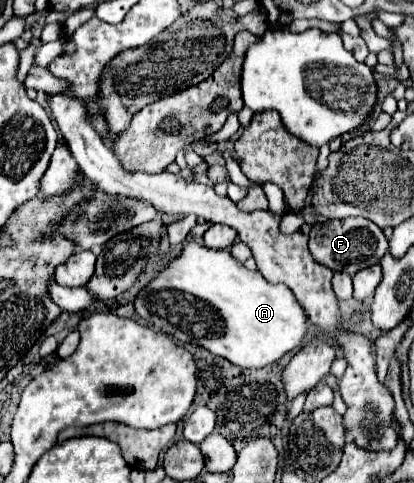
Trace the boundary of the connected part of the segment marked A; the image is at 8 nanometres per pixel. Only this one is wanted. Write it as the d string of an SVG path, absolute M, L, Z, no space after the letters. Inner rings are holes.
M195 242L185 244L181 256L169 262L169 266L137 294L135 310L139 318L159 332L165 332L183 344L201 346L239 368L265 368L287 352L299 350L307 336L307 314L287 286L267 282L259 272L247 270L227 250L211 250Z

